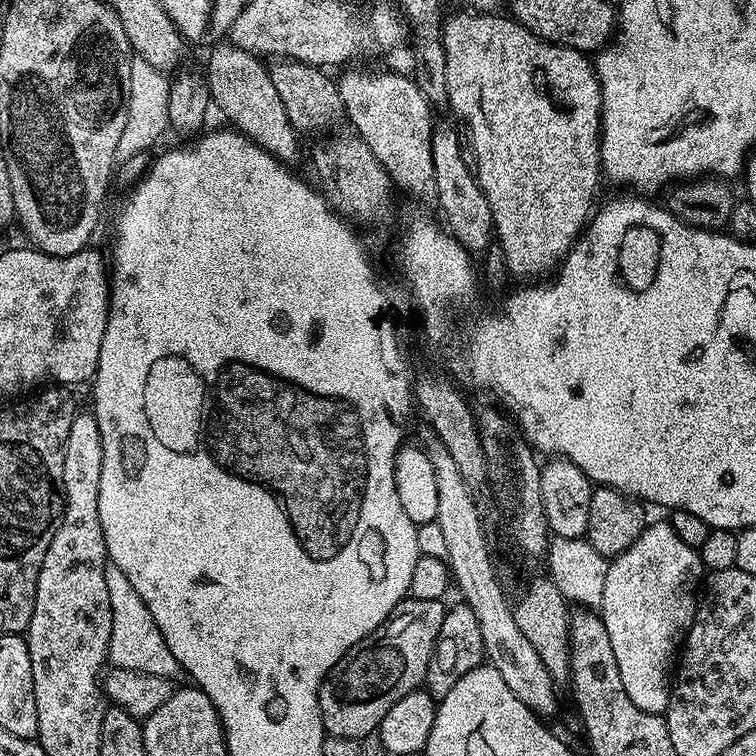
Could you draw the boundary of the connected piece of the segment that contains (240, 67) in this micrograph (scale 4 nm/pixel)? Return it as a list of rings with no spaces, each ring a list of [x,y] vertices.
[[[231,42],[217,43],[209,52],[212,53],[208,56],[206,79],[215,111],[217,108],[235,131],[243,132],[271,156],[292,162],[300,152],[301,137],[290,118],[286,118],[286,106],[282,106],[282,98],[278,98],[274,82],[270,82],[265,61]]]

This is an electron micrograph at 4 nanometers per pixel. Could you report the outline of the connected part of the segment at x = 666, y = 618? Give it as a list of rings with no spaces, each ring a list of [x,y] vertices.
[[[668,522],[649,523],[625,552],[611,557],[598,615],[604,619],[606,634],[610,634],[610,647],[614,649],[614,658],[618,661],[622,686],[626,686],[626,694],[630,694],[630,702],[634,702],[638,710],[663,714],[668,708],[668,699],[674,687],[674,657],[681,651],[684,638],[692,629],[698,589],[705,572],[699,551],[686,546],[686,542],[682,542],[682,538],[674,534],[671,523]]]

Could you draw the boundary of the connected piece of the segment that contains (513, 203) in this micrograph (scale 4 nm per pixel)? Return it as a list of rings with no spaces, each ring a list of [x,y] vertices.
[[[467,10],[468,12],[456,12],[452,17],[445,19],[442,24],[442,39],[444,42],[444,69],[446,70],[446,90],[448,91],[448,108],[456,111],[456,116],[462,123],[468,127],[468,136],[472,139],[472,148],[470,144],[470,156],[474,161],[474,171],[476,173],[476,181],[482,186],[482,190],[486,194],[486,202],[490,202],[490,214],[492,215],[492,227],[494,229],[494,240],[501,244],[502,251],[505,254],[506,266],[513,277],[521,276],[521,281],[528,282],[533,278],[544,278],[549,274],[555,273],[560,267],[560,263],[564,261],[568,251],[571,250],[575,241],[579,240],[590,217],[594,212],[594,204],[592,208],[592,195],[596,192],[596,187],[602,184],[602,169],[600,167],[600,111],[602,110],[602,94],[600,93],[600,83],[596,77],[596,69],[593,61],[587,55],[573,48],[567,48],[561,44],[551,44],[542,38],[538,38],[534,34],[530,34],[530,30],[526,30],[519,22],[509,18],[507,15],[489,14],[486,12],[477,12],[475,10]]]

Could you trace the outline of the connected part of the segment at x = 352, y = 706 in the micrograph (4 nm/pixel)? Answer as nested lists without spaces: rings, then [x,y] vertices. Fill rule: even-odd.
[[[443,599],[401,600],[378,630],[355,644],[328,672],[320,687],[320,713],[329,736],[363,740],[379,729],[390,706],[425,683],[431,652],[446,611]]]

